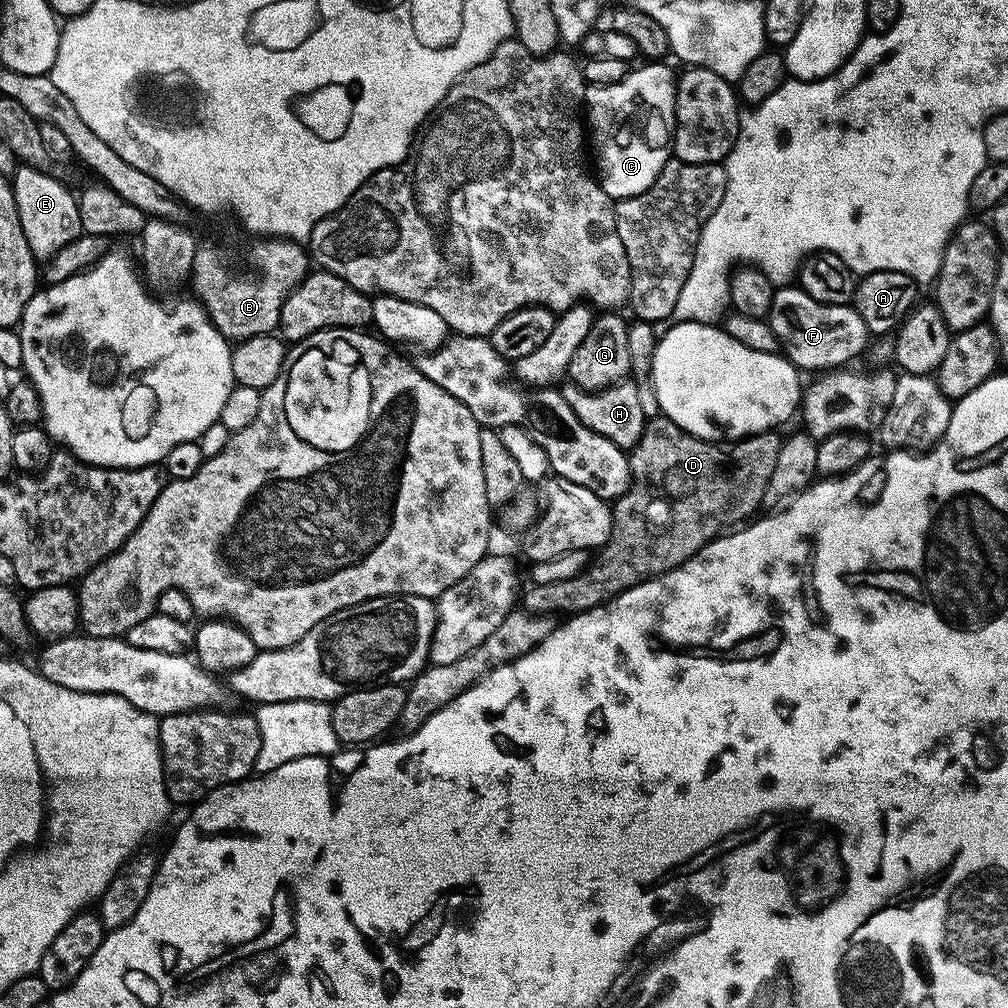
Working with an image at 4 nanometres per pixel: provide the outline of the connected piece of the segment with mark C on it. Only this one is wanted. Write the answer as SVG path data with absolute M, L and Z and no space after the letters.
M639 66L633 67L628 75L622 77L618 82L613 84L593 84L585 87L584 104L586 105L586 124L590 129L590 144L596 147L596 168L600 189L608 195L613 202L625 200L631 196L642 194L646 190L650 190L650 186L654 186L654 182L658 178L658 174L662 174L662 170L666 166L666 162L670 159L670 149L672 147L672 130L676 126L676 82L678 76L673 72L643 72Z

